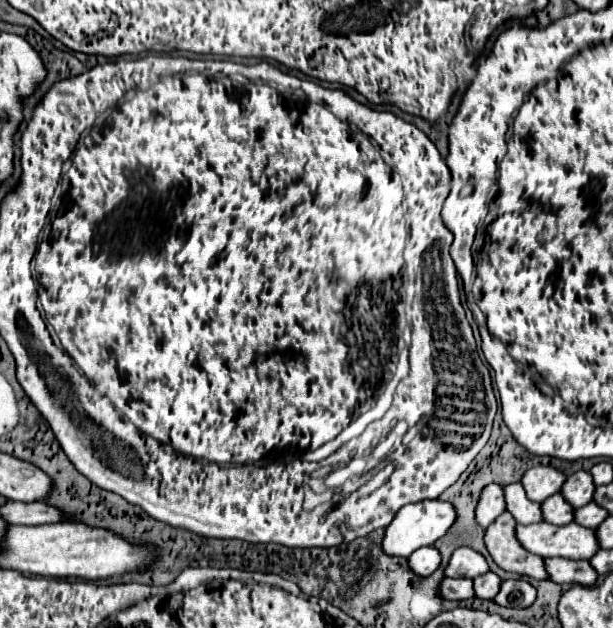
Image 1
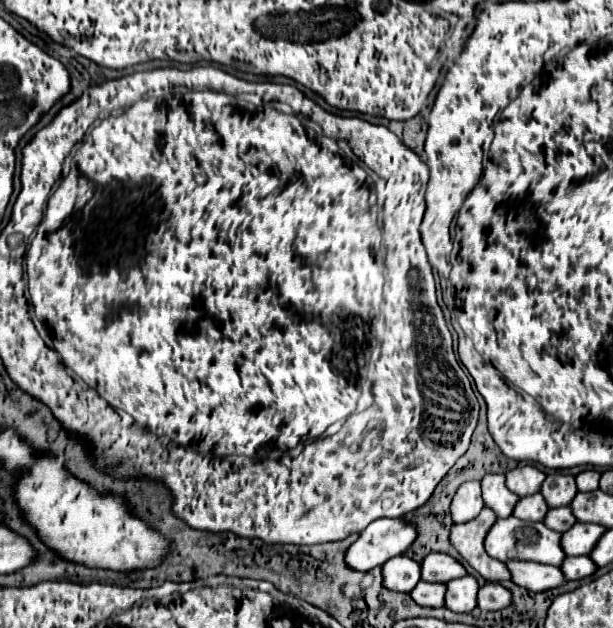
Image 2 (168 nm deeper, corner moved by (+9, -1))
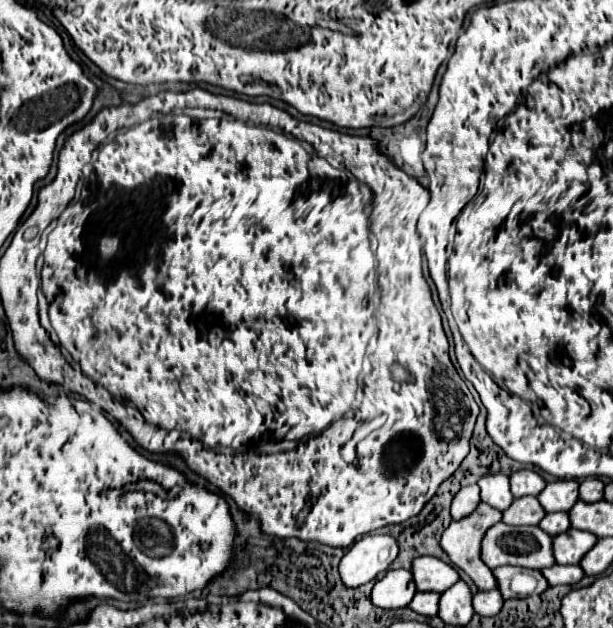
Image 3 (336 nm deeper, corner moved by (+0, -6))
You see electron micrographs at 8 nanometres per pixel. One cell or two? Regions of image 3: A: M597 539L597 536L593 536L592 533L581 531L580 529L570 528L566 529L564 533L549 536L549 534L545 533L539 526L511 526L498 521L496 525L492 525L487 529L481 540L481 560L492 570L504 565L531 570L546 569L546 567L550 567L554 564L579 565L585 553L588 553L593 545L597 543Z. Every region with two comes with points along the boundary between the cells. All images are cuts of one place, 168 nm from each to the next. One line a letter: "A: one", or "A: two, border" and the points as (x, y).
A: two, border (552, 536), (552, 557), (555, 563)

